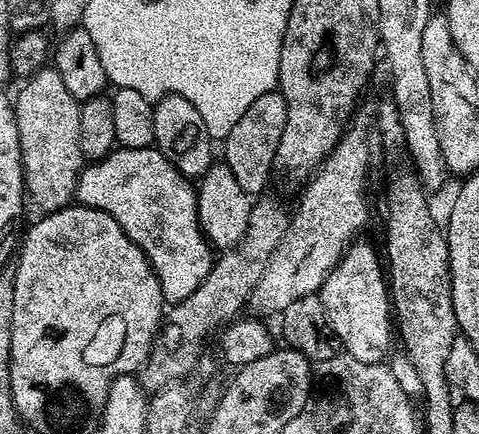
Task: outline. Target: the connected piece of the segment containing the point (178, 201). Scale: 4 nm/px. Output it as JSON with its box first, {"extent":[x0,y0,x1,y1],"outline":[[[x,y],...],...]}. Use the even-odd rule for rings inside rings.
{"extent":[74,146,216,302],"outline":[[[153,146],[149,148],[115,147],[114,151],[107,154],[104,159],[87,163],[85,167],[83,167],[81,174],[78,175],[78,185],[76,186],[74,195],[77,203],[82,204],[86,208],[99,208],[100,210],[104,210],[108,214],[112,214],[112,218],[116,218],[116,222],[120,222],[120,230],[124,230],[124,234],[128,234],[128,238],[132,238],[132,242],[136,242],[136,246],[140,246],[140,250],[148,258],[148,262],[156,274],[156,278],[160,282],[163,301],[173,302],[188,298],[188,294],[192,294],[192,290],[196,290],[196,286],[200,286],[200,282],[204,282],[204,278],[208,278],[208,270],[213,266],[216,256],[212,251],[210,241],[207,240],[206,235],[202,233],[202,227],[198,221],[198,193],[195,185],[191,183],[187,177],[182,176],[180,170],[176,170],[176,166],[172,166],[172,162],[168,162],[168,158],[164,158],[164,154],[158,151],[157,148]]]}

